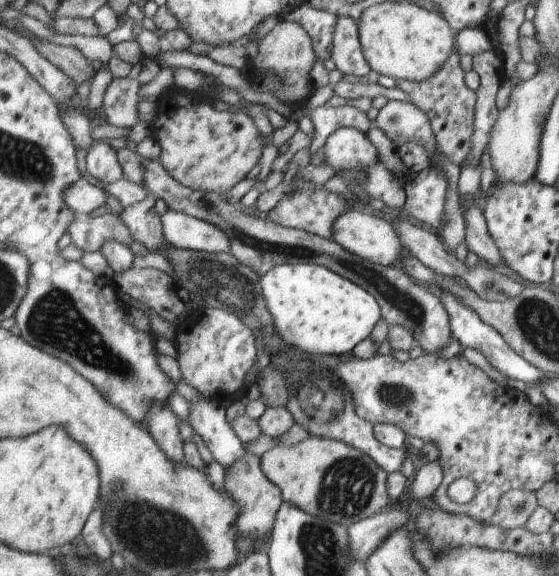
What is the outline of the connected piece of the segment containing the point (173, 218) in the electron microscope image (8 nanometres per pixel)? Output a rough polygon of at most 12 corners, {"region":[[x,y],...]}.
{"region":[[169,209],[166,241],[189,250],[228,254],[224,230]]}

